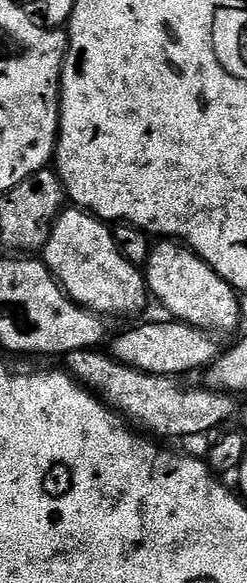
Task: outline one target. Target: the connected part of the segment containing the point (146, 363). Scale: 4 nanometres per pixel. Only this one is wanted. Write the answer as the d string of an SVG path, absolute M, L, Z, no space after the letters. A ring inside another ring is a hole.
M164 319L165 321L149 321L146 325L137 325L126 333L121 333L113 341L112 357L127 367L135 367L139 371L147 371L151 375L180 378L181 373L193 373L208 369L209 364L219 356L219 348L212 341L208 332L187 325L182 321Z

